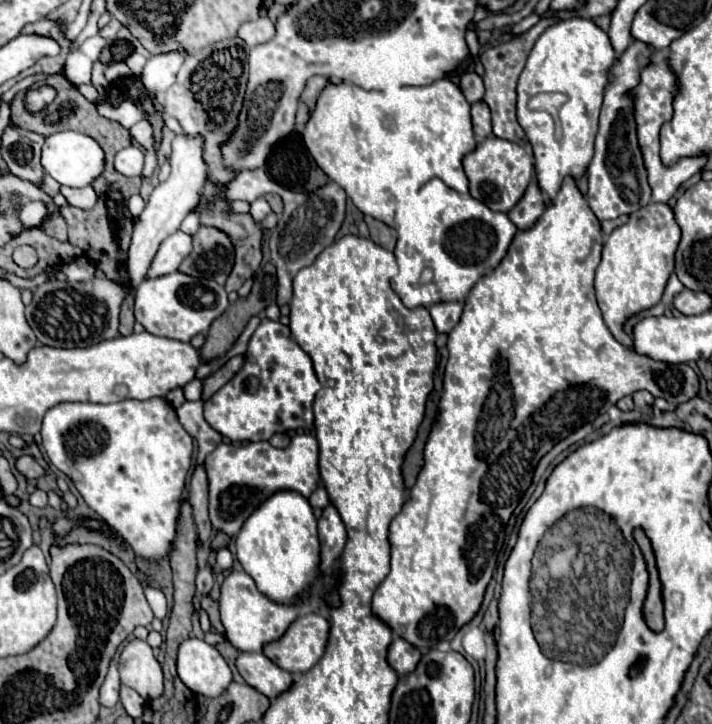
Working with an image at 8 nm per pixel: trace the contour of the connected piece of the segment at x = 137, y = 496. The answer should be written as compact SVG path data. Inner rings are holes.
M126 399L124 403L108 403L108 405L100 405L100 403L60 403L56 407L52 407L42 421L42 445L44 451L50 459L50 463L54 467L58 467L66 477L72 479L74 487L78 489L78 493L84 497L84 501L112 527L116 529L126 543L130 543L130 547L134 549L134 553L142 559L146 559L148 563L160 565L164 559L170 557L170 553L174 551L174 539L178 535L178 519L180 519L180 499L182 499L182 491L184 491L184 483L186 483L186 475L188 469L192 465L192 437L188 435L188 431L184 431L184 427L180 425L180 421L176 419L176 411L174 407L166 401L166 399L148 399L148 401L130 401Z

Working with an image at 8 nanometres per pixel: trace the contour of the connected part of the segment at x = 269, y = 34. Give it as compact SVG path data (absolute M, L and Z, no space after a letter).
M260 17L256 21L246 21L238 29L238 37L244 43L248 43L250 47L256 47L274 37L274 23L268 17Z

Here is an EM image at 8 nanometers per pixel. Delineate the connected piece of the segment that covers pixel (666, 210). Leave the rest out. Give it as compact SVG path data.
M650 203L648 207L632 213L628 217L628 223L624 223L604 239L602 261L596 269L594 287L604 321L622 345L632 343L632 339L624 335L624 321L630 315L644 311L660 301L664 283L674 271L674 253L678 241L680 227L676 223L674 209L666 203Z

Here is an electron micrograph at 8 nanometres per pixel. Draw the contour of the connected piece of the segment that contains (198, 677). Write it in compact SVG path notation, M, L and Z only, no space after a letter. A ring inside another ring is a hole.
M196 637L180 645L178 675L190 691L210 699L218 697L232 681L232 671L218 649Z

